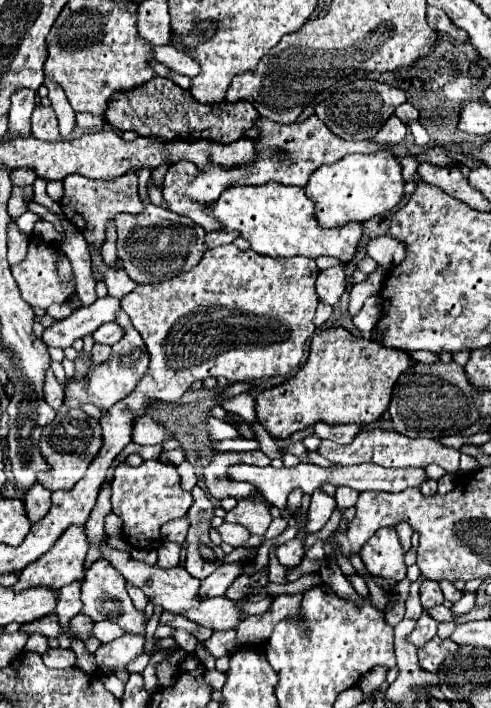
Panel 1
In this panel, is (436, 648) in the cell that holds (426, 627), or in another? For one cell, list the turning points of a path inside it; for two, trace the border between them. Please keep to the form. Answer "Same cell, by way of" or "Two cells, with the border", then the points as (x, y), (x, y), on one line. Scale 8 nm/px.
Two cells, with the border (418, 649), (423, 648), (423, 646), (425, 646), (427, 642), (429, 642), (434, 636), (437, 635)

